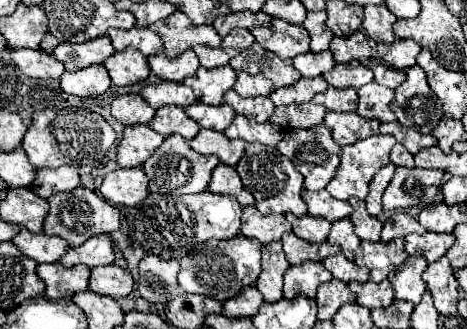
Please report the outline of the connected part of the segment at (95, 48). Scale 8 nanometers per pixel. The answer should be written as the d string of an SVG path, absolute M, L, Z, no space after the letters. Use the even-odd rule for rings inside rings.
M108 35L96 37L92 41L86 43L60 43L54 47L54 57L64 63L66 71L80 71L86 69L90 65L98 65L104 63L106 57L110 57L114 53L114 47L110 43Z

